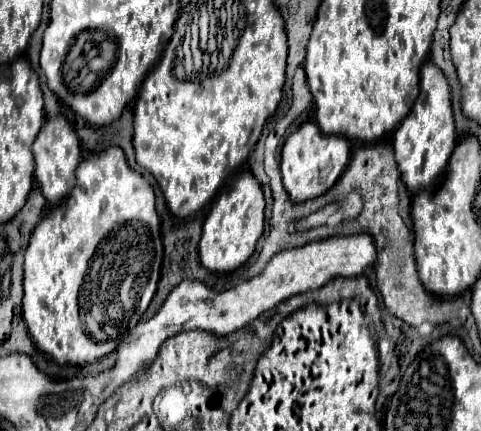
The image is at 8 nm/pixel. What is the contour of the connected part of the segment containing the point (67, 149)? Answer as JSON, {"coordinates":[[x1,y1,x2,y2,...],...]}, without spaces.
{"coordinates":[[64,115,46,119,42,131,38,133,38,137,32,145,32,153,34,153,34,161,36,161,34,175,36,175,36,181,40,183,40,189,46,197,48,205,60,203,68,195,68,191,72,191,72,187,76,185,74,171,80,163,80,141]]}

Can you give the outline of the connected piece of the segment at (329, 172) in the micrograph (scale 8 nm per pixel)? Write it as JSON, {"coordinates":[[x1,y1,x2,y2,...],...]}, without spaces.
{"coordinates":[[308,121,296,129,282,149,282,181,292,201,302,203,326,193,342,175,350,161,350,145,342,135,324,135,316,123]]}

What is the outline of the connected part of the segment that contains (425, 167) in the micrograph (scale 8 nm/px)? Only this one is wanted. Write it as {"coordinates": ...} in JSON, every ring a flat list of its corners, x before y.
{"coordinates":[[428,61,422,65,420,71,420,95,412,111,406,115,406,119,398,125,394,133,396,165,400,171,400,179,410,195,416,195,424,187,430,187,446,171,454,147,456,129,450,107,450,85,444,73,432,61]]}

